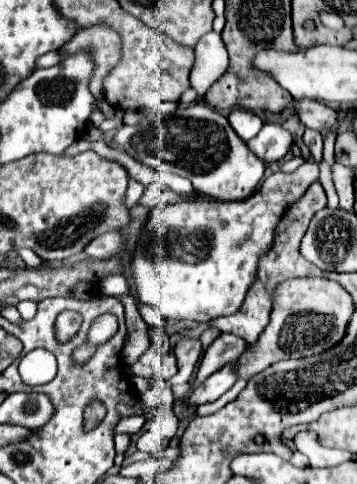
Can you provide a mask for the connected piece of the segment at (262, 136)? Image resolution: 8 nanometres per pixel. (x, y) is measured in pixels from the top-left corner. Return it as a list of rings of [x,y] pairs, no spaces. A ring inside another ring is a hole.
[[[265,123],[259,135],[253,137],[253,141],[247,141],[249,149],[253,149],[253,153],[265,163],[279,161],[289,151],[291,143],[293,143],[291,133],[281,125],[273,125],[273,123]]]

